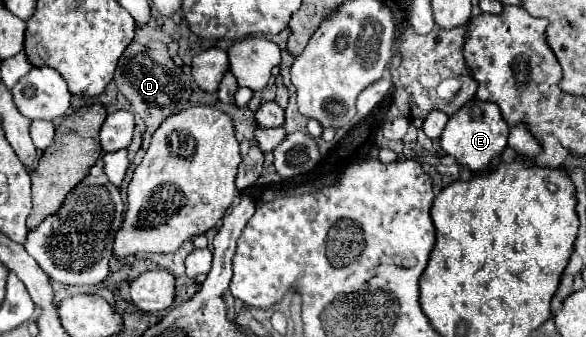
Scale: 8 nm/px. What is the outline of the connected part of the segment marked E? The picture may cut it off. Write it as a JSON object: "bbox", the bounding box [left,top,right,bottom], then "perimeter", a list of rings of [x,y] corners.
{"bbox":[439,98,509,172],"perimeter":[[[471,98],[457,114],[449,118],[443,134],[439,136],[439,144],[459,164],[477,172],[477,170],[487,170],[489,164],[495,158],[499,158],[499,154],[507,146],[507,134],[509,126],[501,116],[499,106],[495,106],[495,102],[483,102],[479,98]]]}

